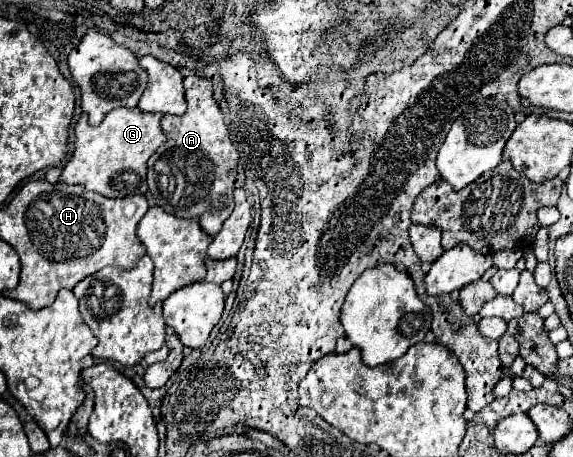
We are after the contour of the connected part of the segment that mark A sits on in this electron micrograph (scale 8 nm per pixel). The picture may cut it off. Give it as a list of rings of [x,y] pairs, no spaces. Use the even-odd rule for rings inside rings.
[[[197,75],[185,77],[185,99],[189,105],[185,115],[164,114],[161,119],[167,141],[149,159],[147,185],[155,203],[167,213],[177,217],[199,217],[201,229],[209,235],[217,235],[233,211],[233,183],[237,179],[239,153],[229,139],[223,113],[213,99],[211,79]],[[191,163],[203,169],[203,177],[187,177],[185,169]]]

